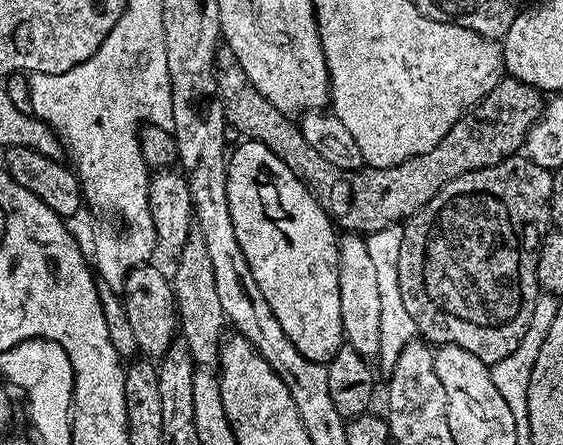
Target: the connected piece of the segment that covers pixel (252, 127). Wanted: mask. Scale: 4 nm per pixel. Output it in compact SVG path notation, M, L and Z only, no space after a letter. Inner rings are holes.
M224 43L219 44L214 56L214 70L216 71L216 87L220 95L220 103L224 107L227 126L233 132L235 129L236 132L242 133L238 135L247 141L264 143L264 147L268 147L268 151L272 151L272 155L276 155L276 159L280 159L280 163L284 163L284 167L292 171L292 175L296 175L305 183L310 194L316 199L316 203L320 203L322 210L330 216L330 220L339 230L359 235L369 235L409 221L444 186L452 183L452 179L468 171L492 167L504 159L515 156L525 146L528 131L532 131L534 124L541 119L547 102L543 90L537 89L535 85L517 81L515 77L509 75L503 76L502 80L496 83L496 87L488 91L488 95L481 97L472 108L466 111L466 114L448 131L448 135L444 135L444 139L440 139L440 143L432 147L432 151L424 155L416 155L412 159L404 159L404 163L396 163L392 167L383 169L363 167L347 172L347 170L332 167L332 163L328 163L328 159L324 159L324 155L320 155L320 151L316 151L316 147L311 147L308 139L304 139L301 128L295 122L293 125L290 122L293 120L287 114L272 107L272 103L268 103L268 99L264 99L264 95L260 95L260 91L252 87L252 79L248 79L244 67L240 67L240 59L236 59L236 55L232 55L232 51Z

